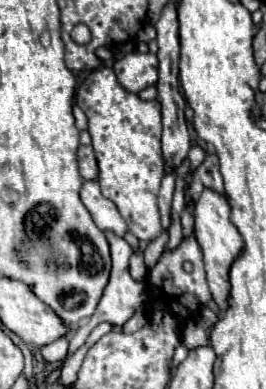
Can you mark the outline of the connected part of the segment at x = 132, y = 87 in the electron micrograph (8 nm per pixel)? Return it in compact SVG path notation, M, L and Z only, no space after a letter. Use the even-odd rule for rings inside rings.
M128 53L124 59L114 63L120 85L132 93L156 85L158 81L158 59L154 53Z

